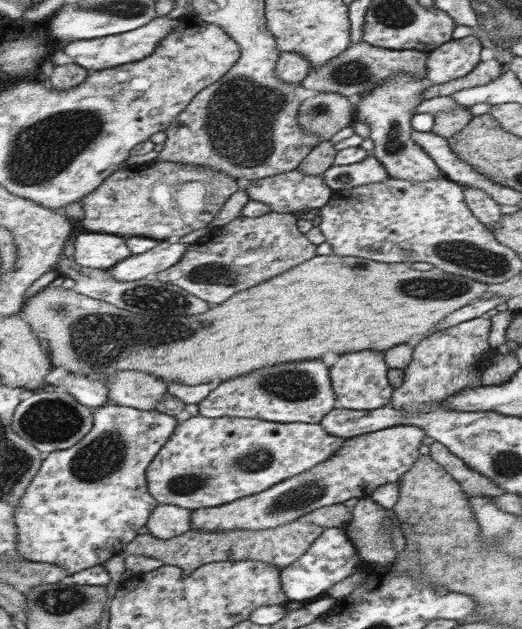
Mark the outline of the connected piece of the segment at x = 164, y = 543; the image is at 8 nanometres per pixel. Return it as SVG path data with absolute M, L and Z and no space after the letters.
M294 519L288 524L267 530L206 531L190 529L168 540L160 540L147 533L136 536L131 543L125 544L118 554L123 557L128 554L136 554L136 556L156 558L163 565L176 565L188 573L203 564L228 560L258 560L281 569L294 563L299 556L306 554L307 548L322 534L323 530L324 528L320 525Z

